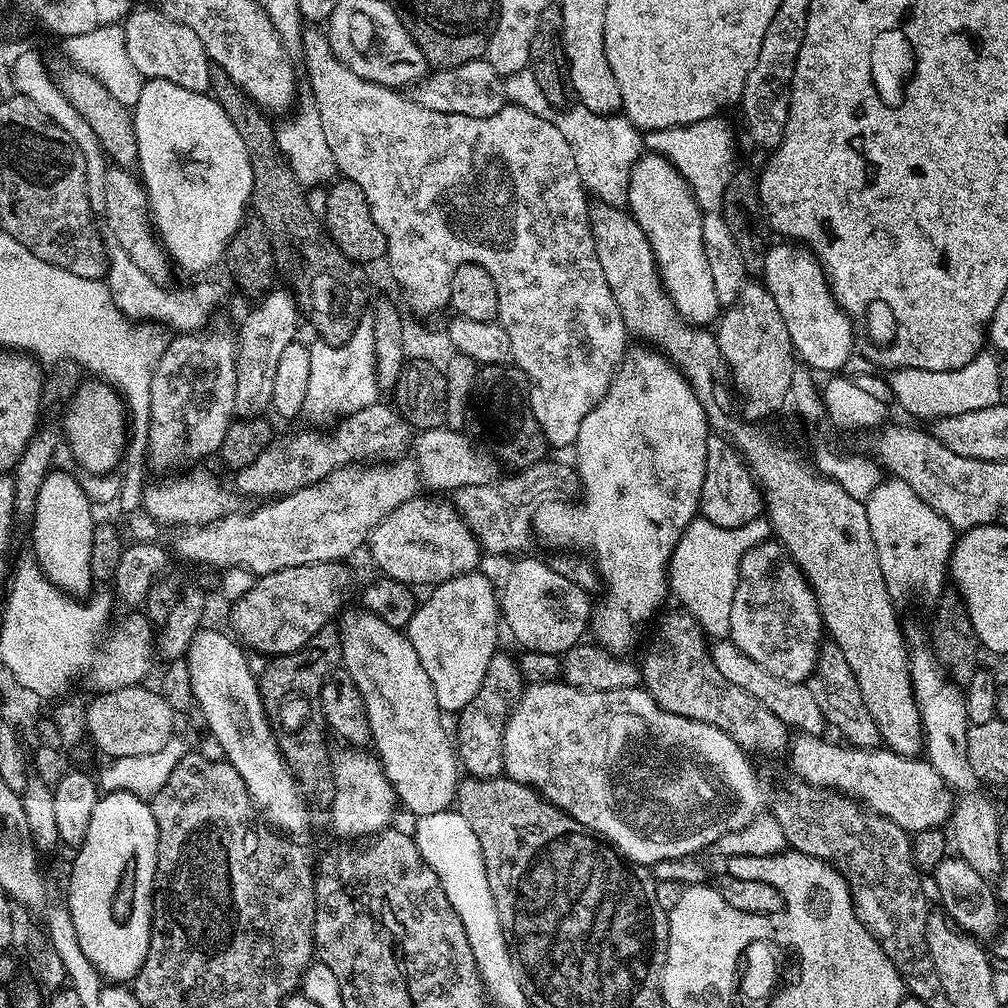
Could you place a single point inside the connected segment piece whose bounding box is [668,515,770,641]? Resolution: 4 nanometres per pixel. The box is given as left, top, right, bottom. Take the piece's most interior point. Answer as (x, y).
(703, 571)

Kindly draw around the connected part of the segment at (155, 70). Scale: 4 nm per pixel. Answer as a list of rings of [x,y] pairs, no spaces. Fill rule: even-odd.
[[[159,7],[139,8],[129,12],[122,24],[126,54],[130,54],[134,70],[138,70],[141,76],[149,80],[165,80],[186,90],[208,92],[211,89],[210,72],[213,65],[198,34],[194,34],[194,30],[190,30],[188,26],[182,26],[182,22],[161,12]]]

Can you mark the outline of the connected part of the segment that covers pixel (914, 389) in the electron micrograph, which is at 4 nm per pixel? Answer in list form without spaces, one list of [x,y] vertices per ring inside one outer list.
[[[982,350],[964,367],[950,371],[921,370],[918,367],[897,368],[889,373],[888,384],[897,402],[918,418],[937,420],[957,416],[973,410],[986,409],[1001,403],[1001,386],[998,382],[999,359]]]

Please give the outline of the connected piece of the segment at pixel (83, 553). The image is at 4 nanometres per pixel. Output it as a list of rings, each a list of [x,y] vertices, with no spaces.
[[[49,472],[42,482],[36,509],[32,514],[31,555],[36,565],[44,572],[44,577],[69,596],[87,597],[87,592],[94,588],[91,576],[91,539],[97,521],[92,520],[94,505],[88,500],[79,479],[68,472]]]

